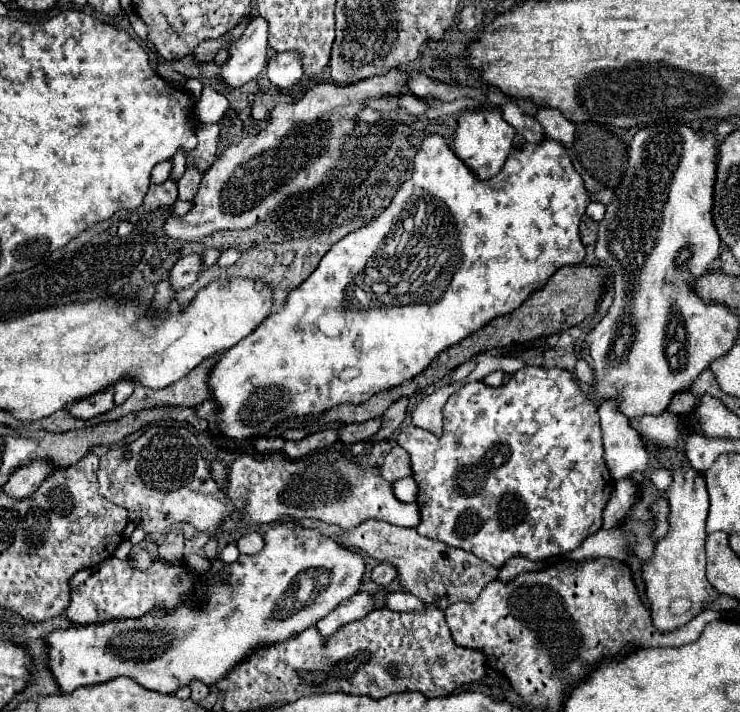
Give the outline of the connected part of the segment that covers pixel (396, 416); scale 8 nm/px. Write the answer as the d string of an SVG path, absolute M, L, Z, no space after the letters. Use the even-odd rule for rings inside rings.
M398 399L396 403L392 403L392 407L388 407L388 411L382 415L382 427L374 435L372 441L388 439L402 425L402 421L406 419L406 407L408 407L408 399Z

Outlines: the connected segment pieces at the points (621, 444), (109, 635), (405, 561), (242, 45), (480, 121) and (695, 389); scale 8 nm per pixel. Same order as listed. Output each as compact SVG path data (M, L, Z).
M612 397L612 399L602 402L600 407L598 407L598 413L600 425L602 425L602 435L604 435L604 459L606 459L606 465L608 465L610 473L612 473L612 477L614 479L624 479L632 471L648 473L648 477L650 477L654 485L659 490L665 491L672 483L672 476L666 469L650 470L646 445L644 445L642 437L630 427L626 415L620 411L620 399Z
M276 525L264 533L264 543L266 545L258 555L240 555L238 561L228 565L228 575L218 575L218 587L210 587L208 601L202 607L186 601L172 613L160 613L160 609L156 609L142 619L80 625L78 629L74 627L46 635L50 645L50 669L62 693L70 693L86 685L106 683L122 675L158 693L174 693L192 679L198 679L210 687L256 647L264 643L278 643L308 629L328 615L328 611L334 611L342 601L358 593L362 575L366 571L364 557L336 541L328 541L320 529L298 529L296 533L296 529L290 529L288 525Z
M370 519L354 529L342 531L340 541L346 547L358 547L382 563L392 563L398 571L398 583L404 591L442 611L458 601L476 601L480 591L498 577L498 569L494 569L490 563L484 563L470 551L448 547L446 543L434 539L424 539L416 529L404 529L384 521Z
M262 17L250 19L246 31L228 49L228 61L222 65L222 79L226 85L240 87L256 79L268 63L266 47L268 23Z
M468 109L468 111L460 113L456 117L456 121L458 121L456 141L454 141L456 155L472 171L476 171L476 175L480 179L494 177L502 169L502 165L504 165L504 161L506 161L506 157L508 157L508 153L512 149L516 129L506 123L500 109Z
M708 369L702 371L702 373L698 375L698 379L692 381L692 385L688 387L688 393L692 393L692 395L712 393L712 395L720 397L720 391L718 391L718 387L716 387L716 383L714 383L714 377L712 377L712 373L710 373Z

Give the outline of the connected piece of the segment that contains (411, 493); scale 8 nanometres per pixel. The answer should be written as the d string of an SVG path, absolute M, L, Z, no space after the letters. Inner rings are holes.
M408 477L408 479L400 479L398 483L392 483L392 487L394 487L396 497L398 497L402 503L414 503L418 487L416 487L416 483L414 483L412 477Z

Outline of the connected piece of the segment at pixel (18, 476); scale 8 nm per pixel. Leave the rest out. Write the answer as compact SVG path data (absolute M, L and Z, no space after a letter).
M44 461L18 467L10 475L10 479L2 487L2 491L8 497L12 497L12 499L26 499L26 497L30 497L40 487L40 483L44 481L44 477L48 473L52 473L52 471L54 471L54 465L52 463L44 463Z

